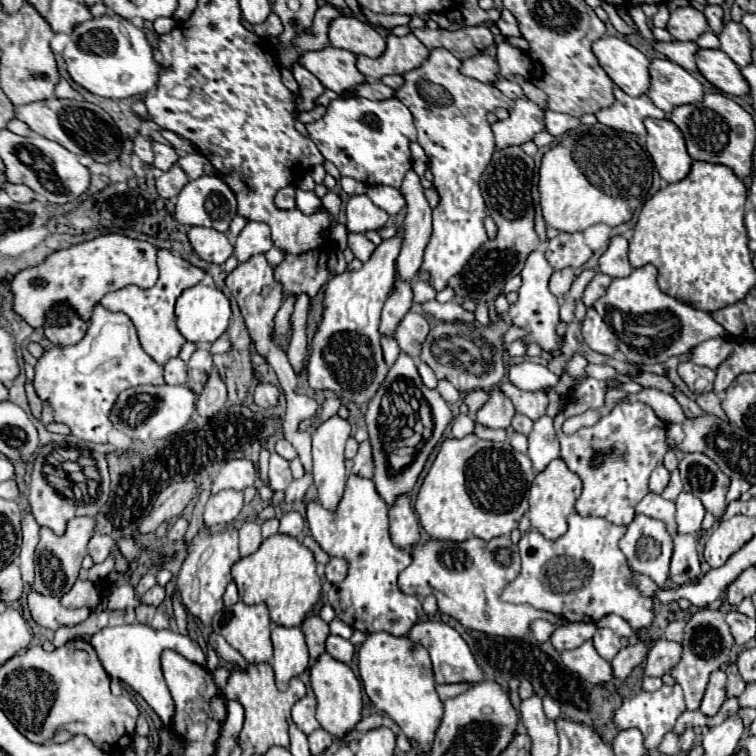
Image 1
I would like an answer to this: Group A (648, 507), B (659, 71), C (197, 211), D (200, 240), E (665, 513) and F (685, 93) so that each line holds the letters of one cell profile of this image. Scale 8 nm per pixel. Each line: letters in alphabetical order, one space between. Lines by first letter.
A E
B F
C
D

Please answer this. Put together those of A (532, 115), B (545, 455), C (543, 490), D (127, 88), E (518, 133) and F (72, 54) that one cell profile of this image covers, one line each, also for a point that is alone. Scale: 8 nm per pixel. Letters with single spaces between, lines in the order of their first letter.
A E
B
C
D F

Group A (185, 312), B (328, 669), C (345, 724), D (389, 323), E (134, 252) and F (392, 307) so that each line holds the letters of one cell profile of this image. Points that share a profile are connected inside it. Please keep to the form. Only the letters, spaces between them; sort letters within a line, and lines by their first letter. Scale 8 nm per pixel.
A
B C
D F
E

